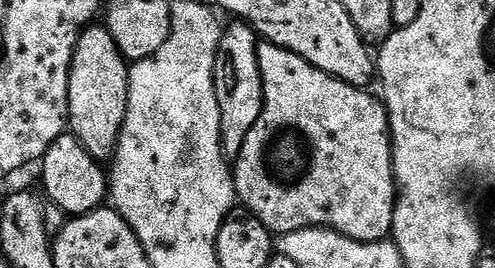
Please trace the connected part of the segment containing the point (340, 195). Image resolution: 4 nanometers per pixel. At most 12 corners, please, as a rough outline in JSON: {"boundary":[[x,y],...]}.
{"boundary":[[273,42],[234,160],[279,236],[392,233],[388,111]]}

